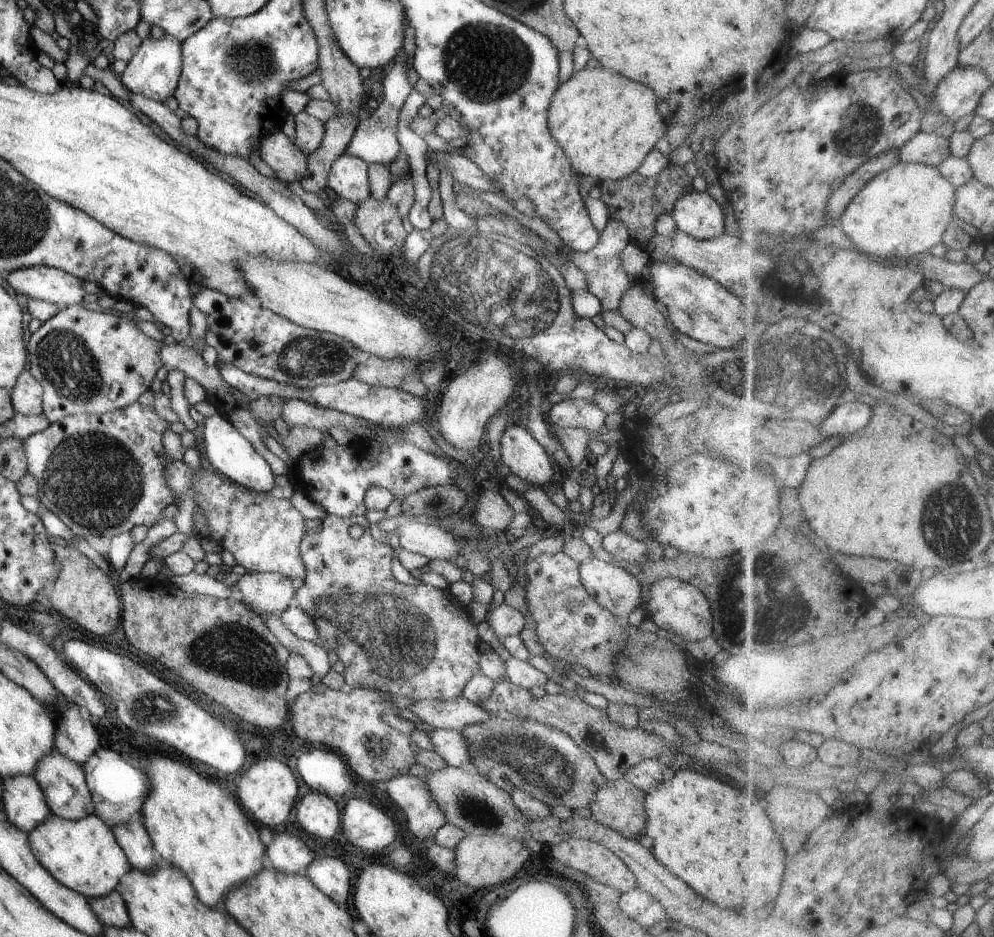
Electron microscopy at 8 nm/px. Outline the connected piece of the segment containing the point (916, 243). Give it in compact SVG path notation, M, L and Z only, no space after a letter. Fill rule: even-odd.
M902 161L890 171L881 172L847 208L841 218L844 230L859 246L859 250L872 257L897 259L916 257L920 253L930 253L930 250L943 242L946 232L953 223L957 210L958 187L949 179L940 167L915 162Z

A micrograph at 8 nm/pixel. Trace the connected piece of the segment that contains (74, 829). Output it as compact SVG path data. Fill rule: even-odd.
M52 814L27 834L30 850L41 865L62 886L89 898L98 898L115 890L119 878L131 868L130 861L116 842L111 827L98 814L77 821Z

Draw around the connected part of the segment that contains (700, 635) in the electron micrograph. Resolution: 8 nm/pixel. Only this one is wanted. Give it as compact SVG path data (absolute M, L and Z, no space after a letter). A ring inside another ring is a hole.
M675 578L655 580L650 588L650 600L643 604L644 610L658 628L682 636L684 641L698 642L713 634L713 610L709 598L689 582Z

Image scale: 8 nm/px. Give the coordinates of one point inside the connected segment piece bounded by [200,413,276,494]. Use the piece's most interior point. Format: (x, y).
(230, 452)

